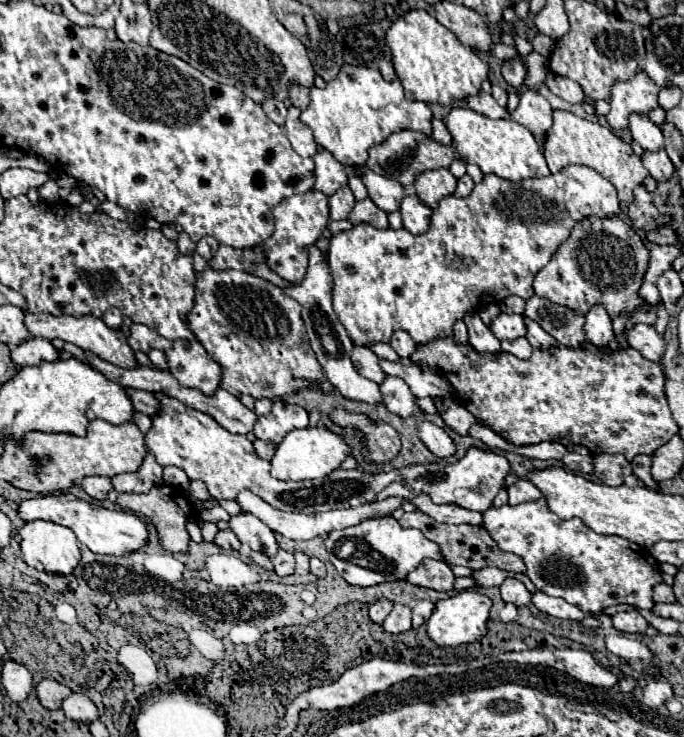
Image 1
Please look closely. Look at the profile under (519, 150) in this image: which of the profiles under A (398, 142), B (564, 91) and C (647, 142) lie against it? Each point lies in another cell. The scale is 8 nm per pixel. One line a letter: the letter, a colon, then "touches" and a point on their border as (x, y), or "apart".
A: touches (455, 150)
B: apart
C: apart

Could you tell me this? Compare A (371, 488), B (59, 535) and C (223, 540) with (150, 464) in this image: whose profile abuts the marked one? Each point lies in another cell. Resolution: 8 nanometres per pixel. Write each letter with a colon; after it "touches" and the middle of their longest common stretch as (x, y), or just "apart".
A: touches (156, 458)
B: apart
C: apart

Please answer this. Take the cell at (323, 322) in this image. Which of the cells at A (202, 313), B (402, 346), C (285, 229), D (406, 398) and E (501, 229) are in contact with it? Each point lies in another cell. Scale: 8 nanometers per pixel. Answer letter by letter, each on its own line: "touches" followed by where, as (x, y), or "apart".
A: touches (305, 331)
B: apart
C: touches (307, 264)
D: touches (381, 393)
E: touches (332, 304)

